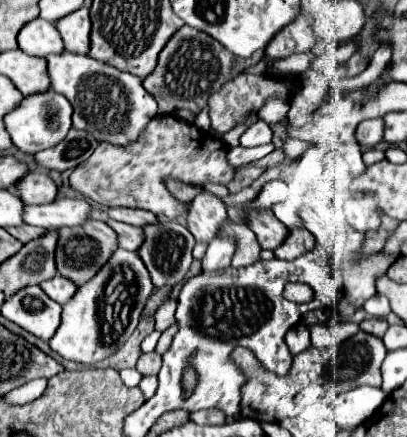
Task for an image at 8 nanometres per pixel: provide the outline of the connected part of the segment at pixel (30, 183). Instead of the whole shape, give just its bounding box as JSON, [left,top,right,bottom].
[16,172,58,204]

